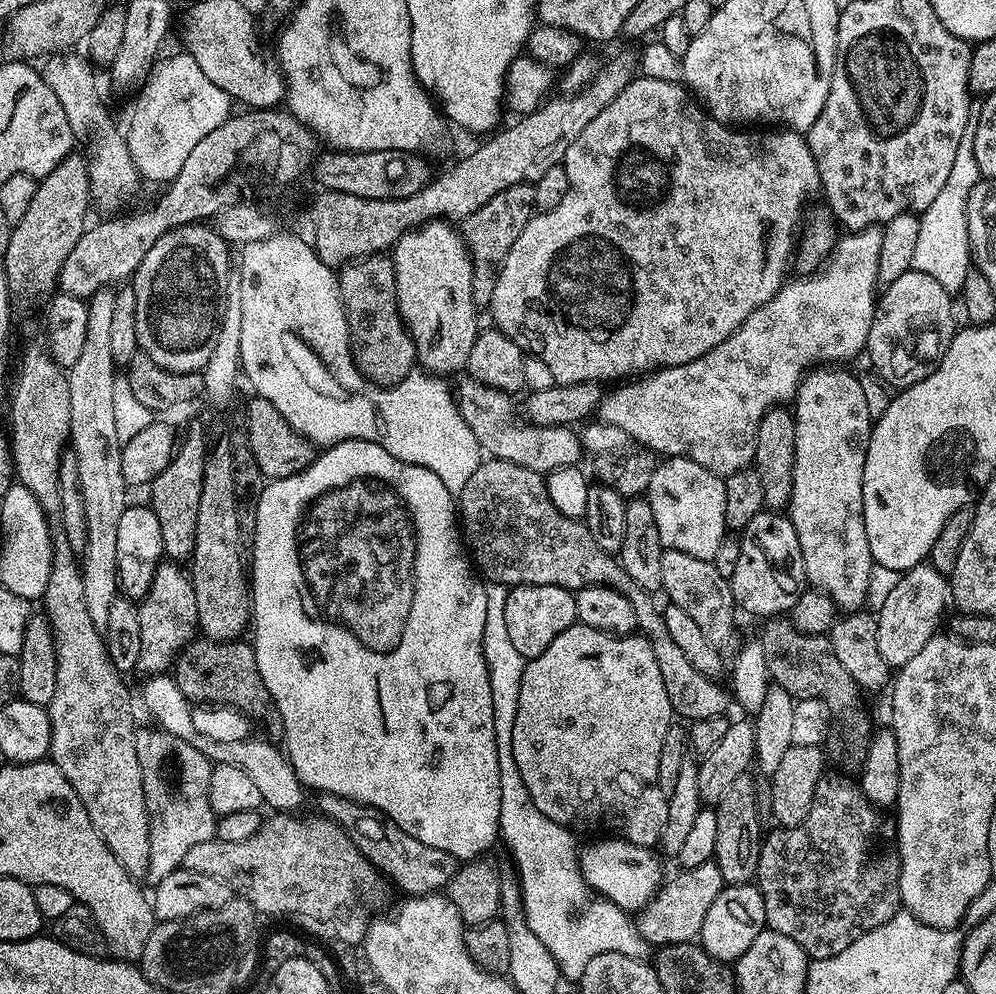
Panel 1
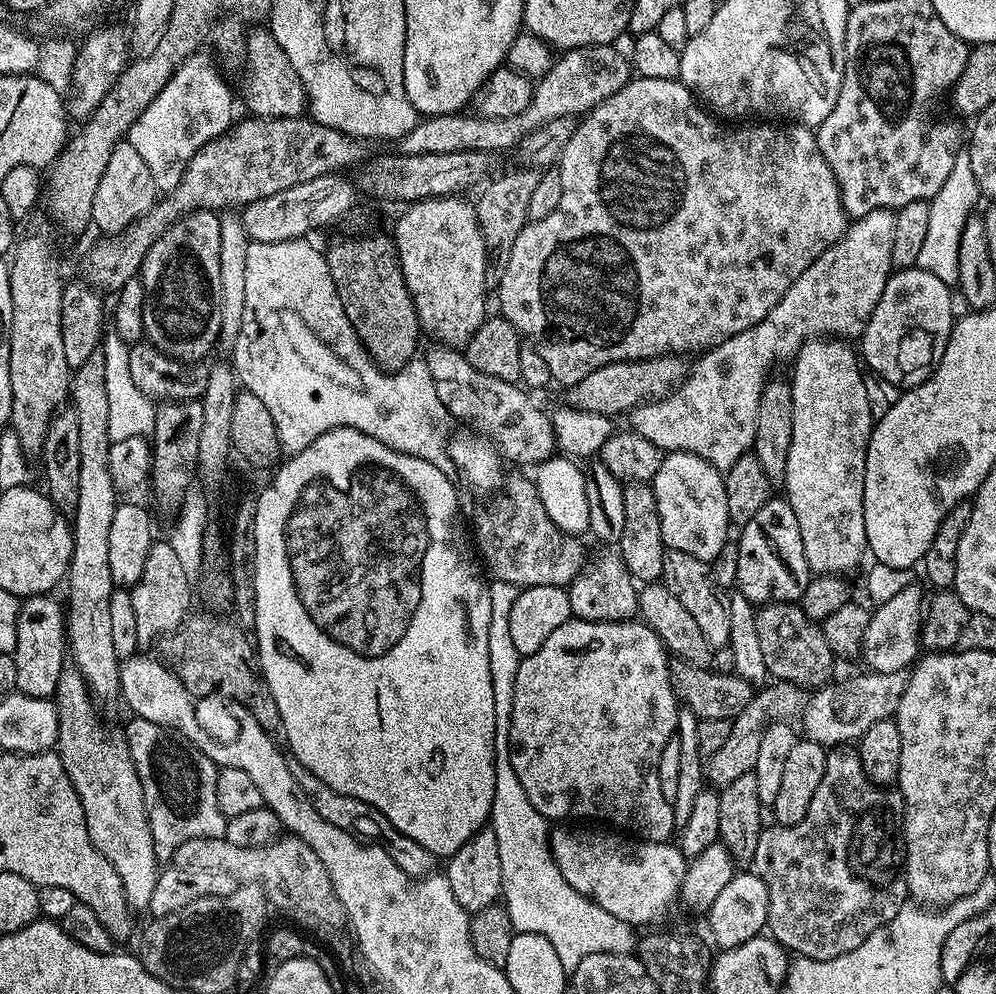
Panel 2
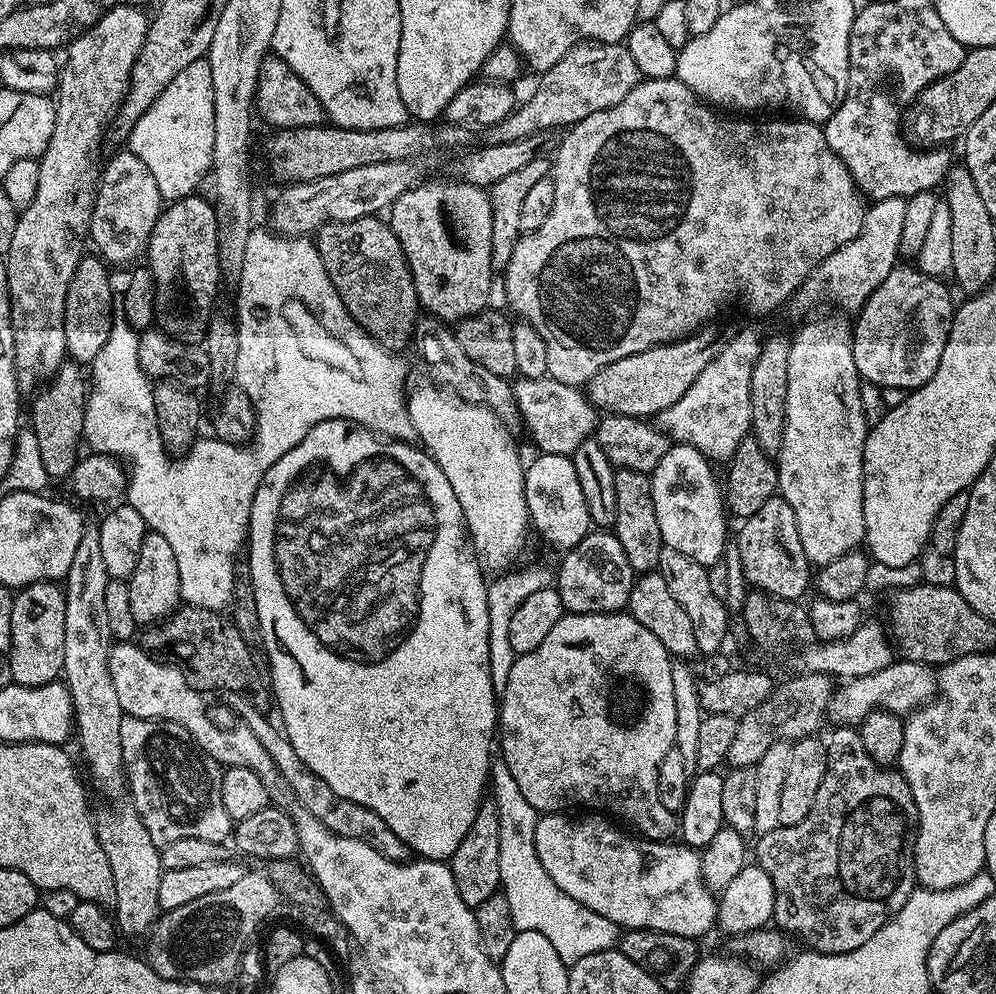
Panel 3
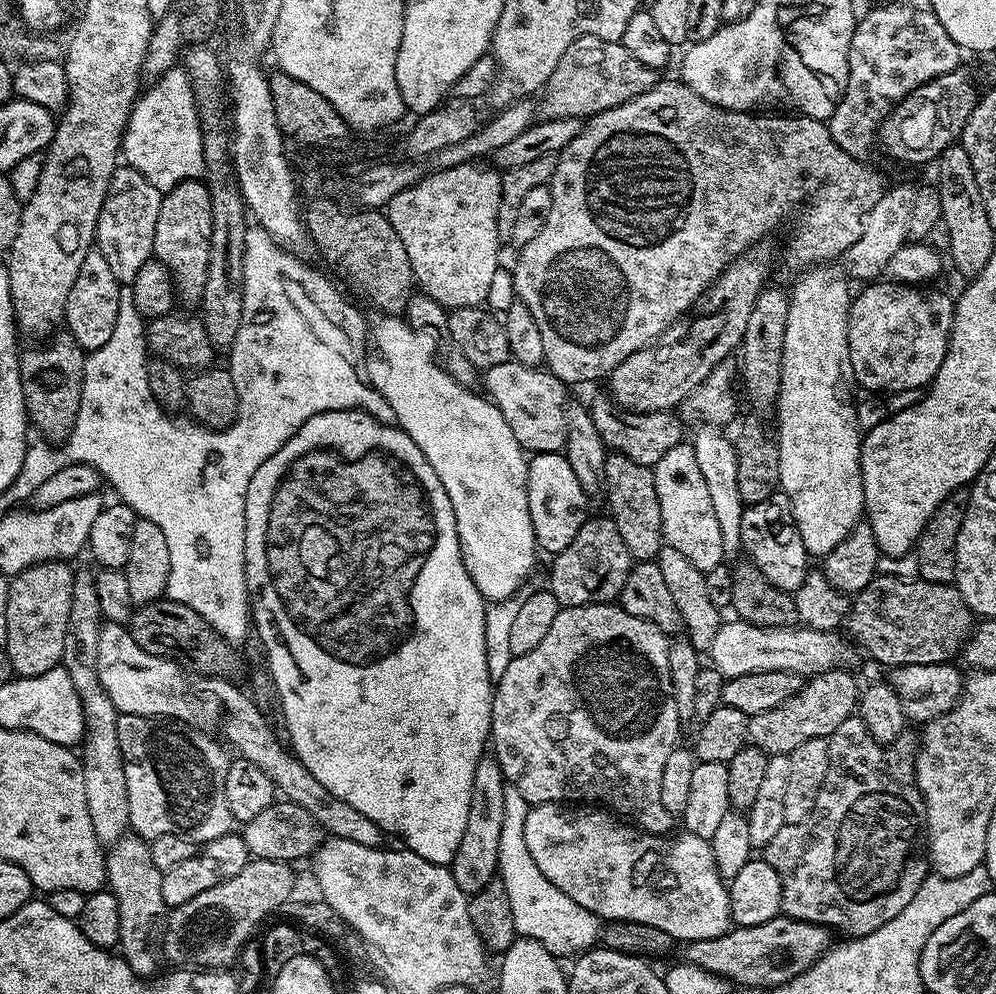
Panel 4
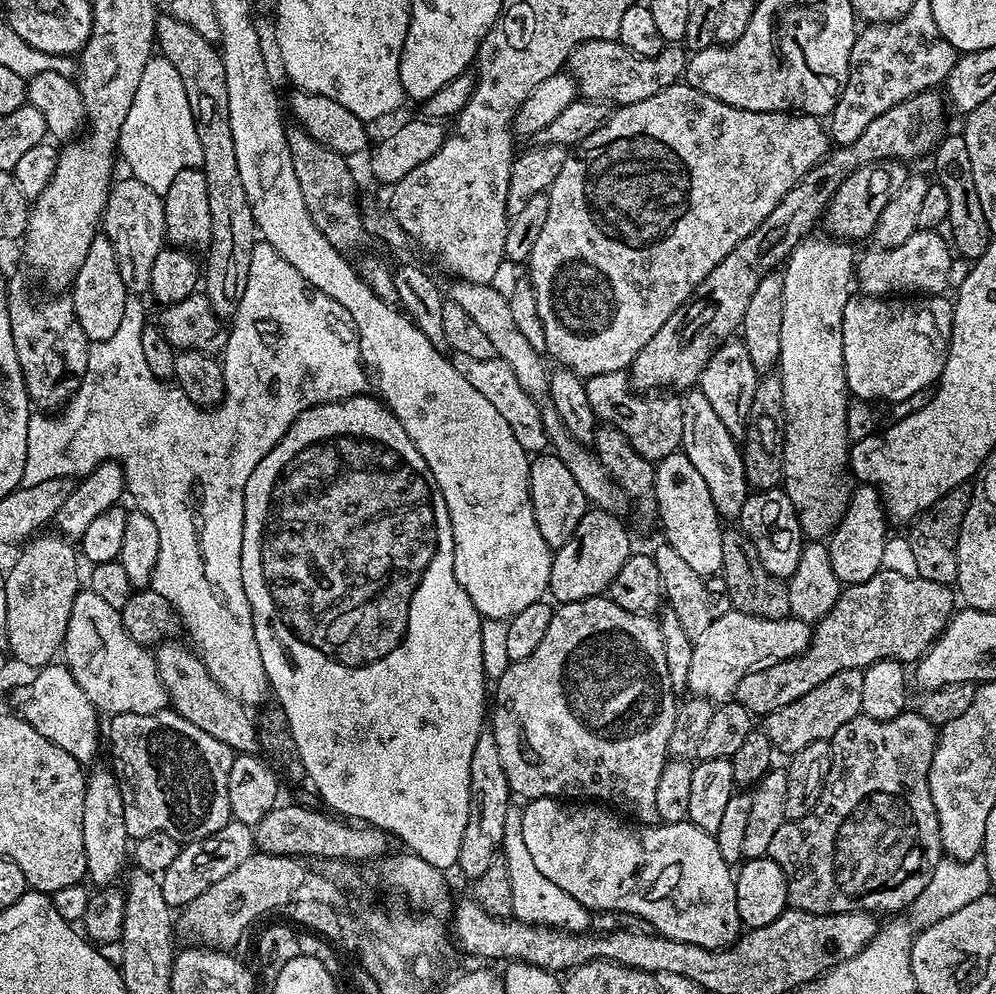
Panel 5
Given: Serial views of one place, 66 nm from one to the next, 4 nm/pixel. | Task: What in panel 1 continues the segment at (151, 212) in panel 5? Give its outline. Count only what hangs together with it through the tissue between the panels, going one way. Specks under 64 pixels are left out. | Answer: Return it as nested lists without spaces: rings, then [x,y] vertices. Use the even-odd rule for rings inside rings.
[[[56,54],[43,61],[42,75],[46,86],[54,90],[58,102],[62,102],[62,110],[66,110],[66,122],[70,122],[70,130],[73,134],[85,132],[88,135],[88,152],[86,151],[88,161],[88,181],[92,187],[91,203],[96,204],[102,211],[108,211],[108,214],[114,208],[120,208],[136,192],[136,187],[142,184],[140,171],[136,168],[134,158],[128,149],[128,137],[123,131],[116,129],[116,124],[112,121],[112,116],[108,113],[108,108],[104,105],[104,100],[100,97],[100,92],[96,89],[96,76],[92,73],[93,65],[89,63],[83,55],[72,56],[76,54]]]

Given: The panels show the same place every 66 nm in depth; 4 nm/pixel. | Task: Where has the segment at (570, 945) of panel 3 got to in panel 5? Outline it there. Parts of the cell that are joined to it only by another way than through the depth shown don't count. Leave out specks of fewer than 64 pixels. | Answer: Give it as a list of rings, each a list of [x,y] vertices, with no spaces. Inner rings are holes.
[[[516,806],[509,807],[506,814],[506,834],[502,845],[502,859],[508,864],[510,870],[510,890],[514,890],[514,906],[512,907],[512,916],[521,920],[523,924],[540,924],[544,928],[559,928],[562,932],[586,932],[590,928],[590,912],[578,902],[578,898],[570,898],[566,890],[558,890],[546,874],[538,871],[538,866],[534,866],[530,853],[526,851],[526,838],[522,838],[522,818],[521,809]]]

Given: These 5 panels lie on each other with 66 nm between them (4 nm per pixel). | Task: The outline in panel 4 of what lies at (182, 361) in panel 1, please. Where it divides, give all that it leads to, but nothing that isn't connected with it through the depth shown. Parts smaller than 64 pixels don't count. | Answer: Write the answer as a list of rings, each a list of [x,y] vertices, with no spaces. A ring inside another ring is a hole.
[[[203,179],[187,180],[161,195],[152,255],[171,270],[176,298],[181,305],[199,305],[206,286],[206,270],[210,266],[211,237],[210,190]]]

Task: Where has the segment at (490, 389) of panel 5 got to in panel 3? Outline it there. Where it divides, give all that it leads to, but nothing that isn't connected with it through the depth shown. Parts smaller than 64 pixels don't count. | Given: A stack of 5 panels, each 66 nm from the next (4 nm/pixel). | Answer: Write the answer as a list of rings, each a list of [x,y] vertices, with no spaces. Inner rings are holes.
[[[549,375],[529,380],[520,378],[512,384],[512,399],[515,411],[524,415],[524,424],[540,452],[571,456],[596,431],[597,409],[575,384],[558,382]]]

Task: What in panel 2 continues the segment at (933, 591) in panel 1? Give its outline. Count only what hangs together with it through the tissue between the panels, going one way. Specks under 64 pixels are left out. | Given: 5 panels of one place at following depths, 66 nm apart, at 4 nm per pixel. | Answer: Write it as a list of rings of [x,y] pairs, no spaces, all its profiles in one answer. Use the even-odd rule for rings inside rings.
[[[916,582],[906,586],[906,590],[901,590],[899,594],[894,594],[890,602],[875,605],[869,615],[866,634],[860,647],[862,660],[868,663],[867,667],[871,671],[894,674],[911,669],[922,652],[920,626],[924,622],[925,607],[926,595]]]

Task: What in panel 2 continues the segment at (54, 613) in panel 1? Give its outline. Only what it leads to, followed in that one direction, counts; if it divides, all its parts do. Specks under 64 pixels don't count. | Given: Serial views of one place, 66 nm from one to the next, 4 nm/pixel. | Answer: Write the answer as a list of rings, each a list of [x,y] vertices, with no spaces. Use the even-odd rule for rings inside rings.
[[[65,667],[54,701],[58,716],[54,751],[60,757],[62,766],[66,766],[66,774],[70,774],[70,782],[82,802],[90,842],[94,842],[102,858],[118,870],[129,906],[134,910],[147,910],[162,864],[154,854],[154,838],[150,834],[142,782],[136,773],[132,755],[128,753],[127,743],[123,739],[107,740],[104,737],[100,720],[96,717],[94,697],[75,667]]]

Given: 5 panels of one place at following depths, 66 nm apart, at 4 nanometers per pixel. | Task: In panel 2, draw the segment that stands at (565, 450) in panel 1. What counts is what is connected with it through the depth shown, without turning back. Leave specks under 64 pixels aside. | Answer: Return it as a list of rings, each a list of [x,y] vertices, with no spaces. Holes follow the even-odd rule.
[[[439,342],[431,346],[433,348],[423,349],[422,359],[430,370],[430,378],[434,378],[434,390],[449,417],[457,416],[473,424],[476,427],[473,429],[491,440],[505,461],[535,466],[553,456],[557,451],[556,435],[552,433],[549,415],[536,408],[532,396],[519,383],[502,382],[502,378],[490,378],[490,374],[482,374],[482,370],[474,370],[461,349]]]

